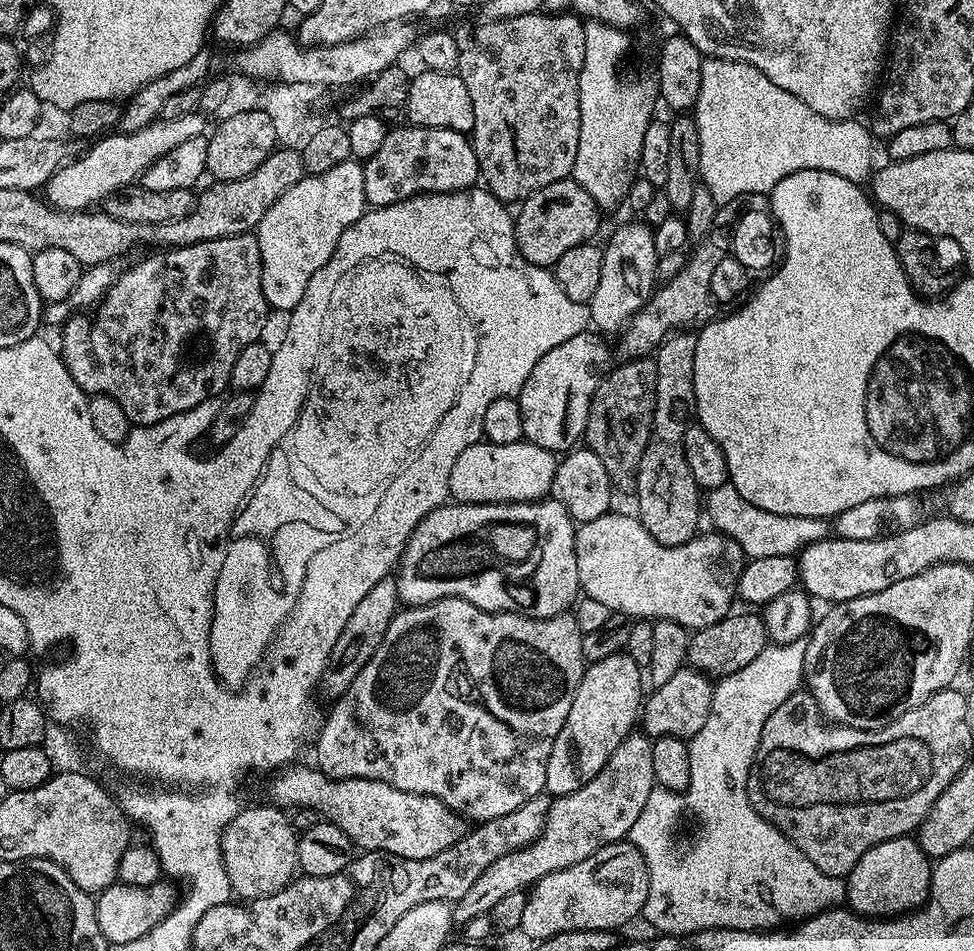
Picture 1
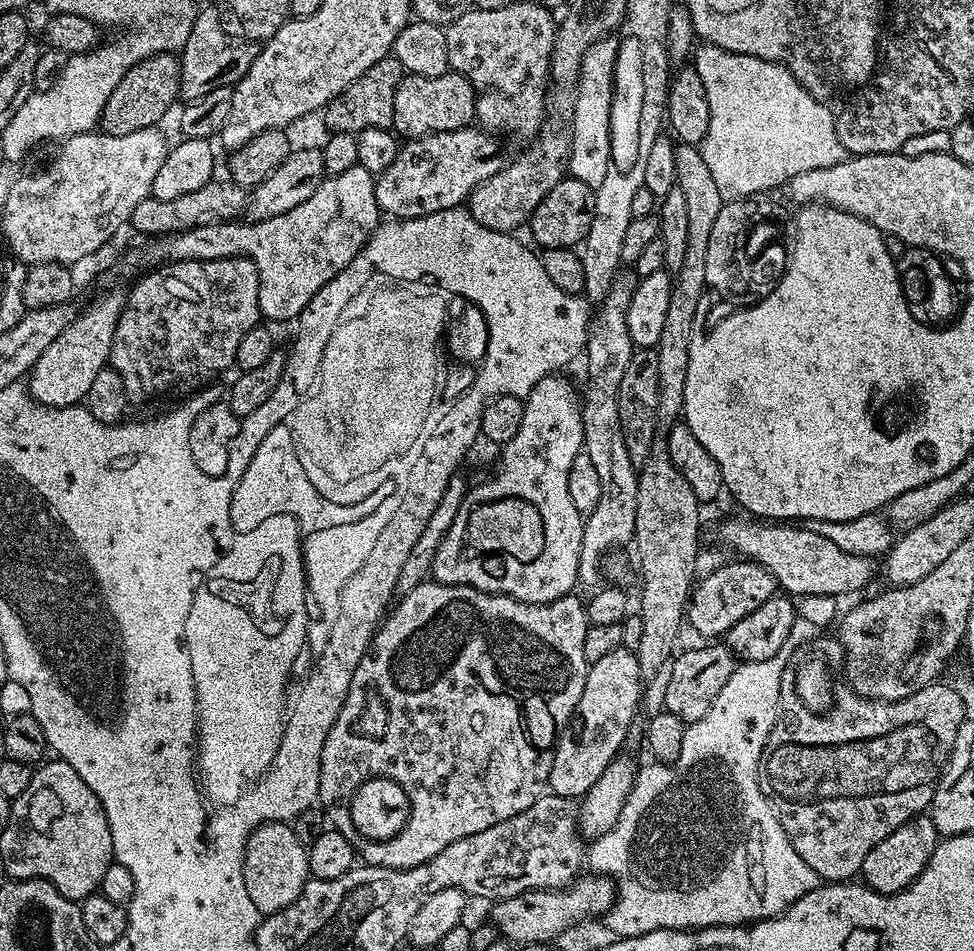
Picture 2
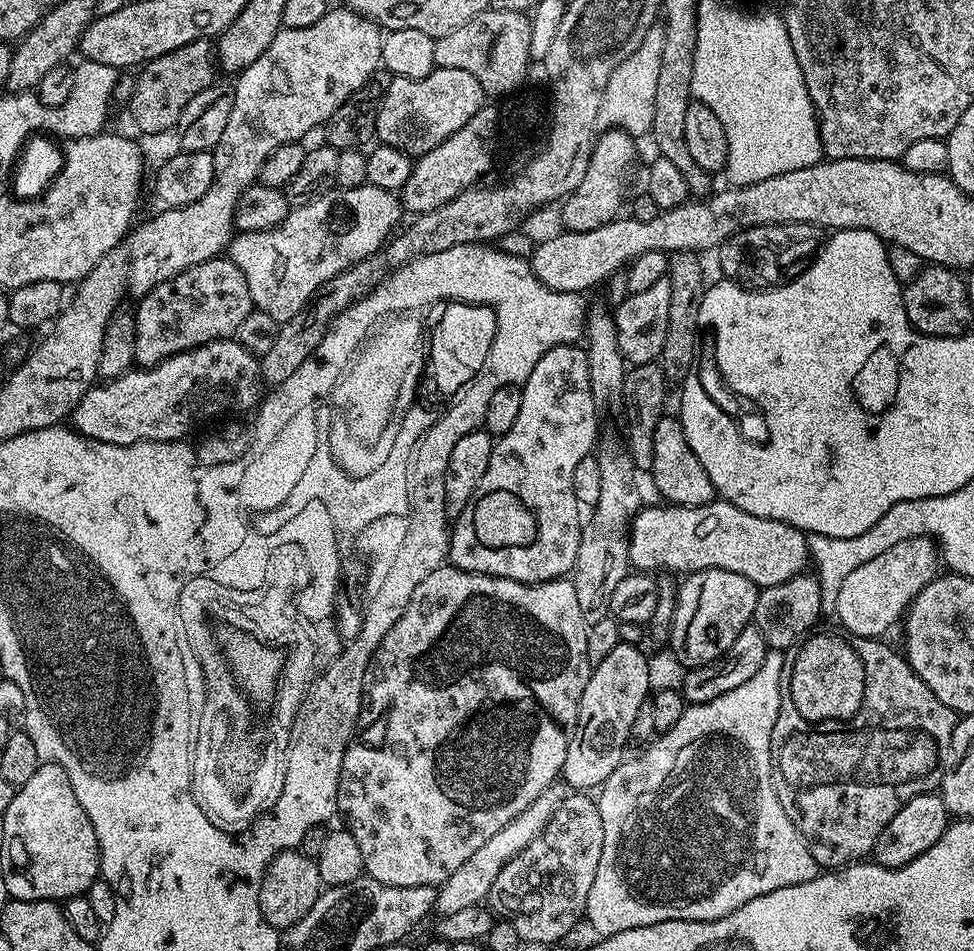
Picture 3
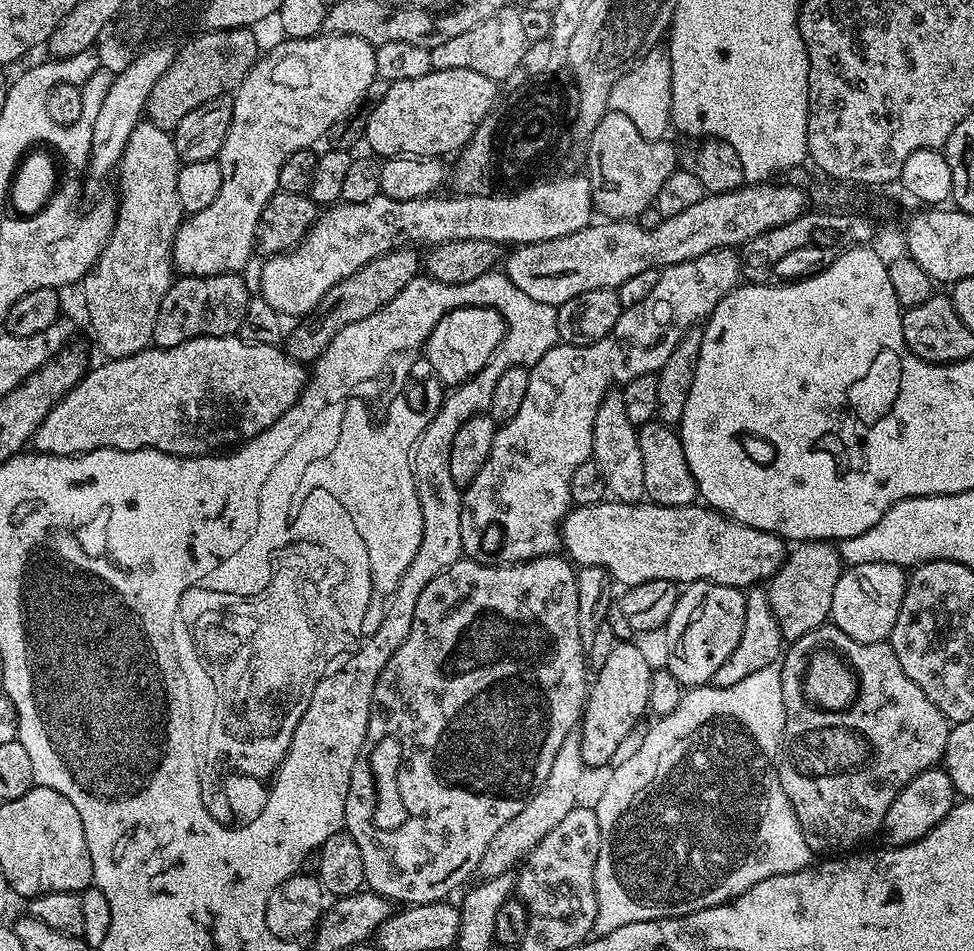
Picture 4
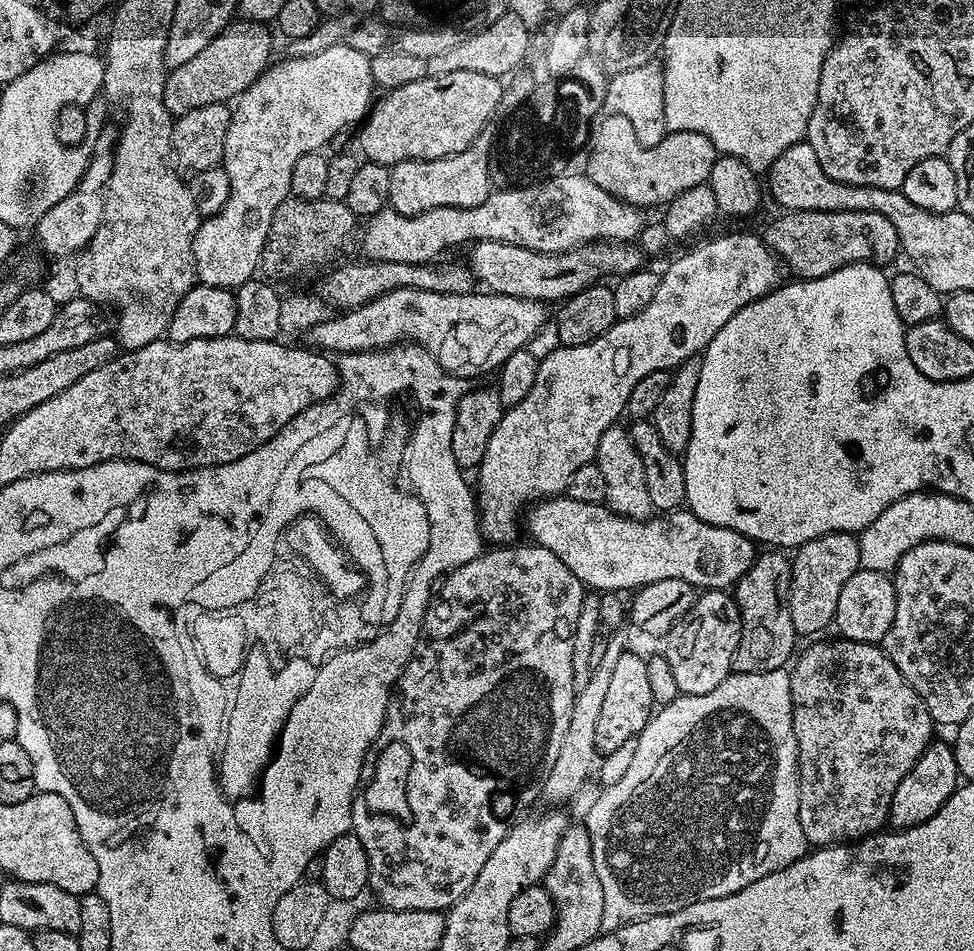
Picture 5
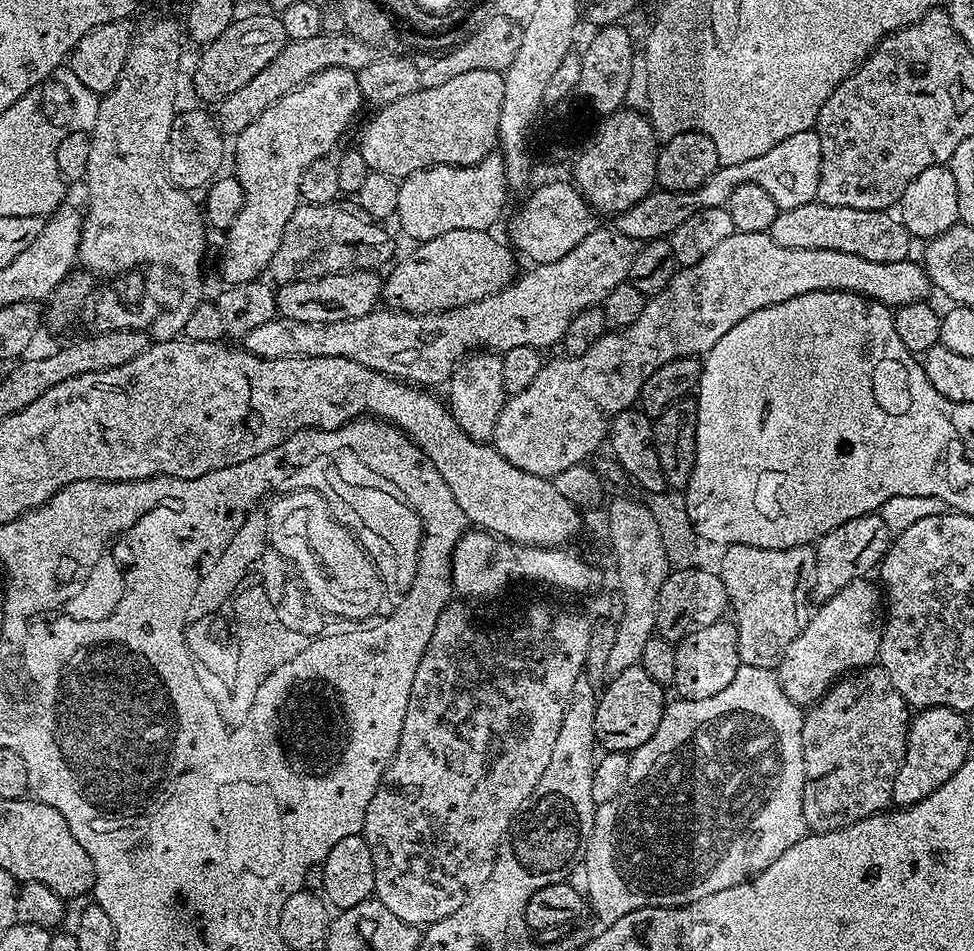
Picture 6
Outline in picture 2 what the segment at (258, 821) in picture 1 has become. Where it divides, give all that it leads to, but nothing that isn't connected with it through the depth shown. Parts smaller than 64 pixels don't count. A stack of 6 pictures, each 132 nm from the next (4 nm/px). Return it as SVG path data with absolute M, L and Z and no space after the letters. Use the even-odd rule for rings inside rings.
M273 822L259 824L248 835L244 851L244 881L246 894L250 894L250 902L260 911L261 917L274 914L278 910L286 910L302 894L308 884L308 850L295 837L291 823Z

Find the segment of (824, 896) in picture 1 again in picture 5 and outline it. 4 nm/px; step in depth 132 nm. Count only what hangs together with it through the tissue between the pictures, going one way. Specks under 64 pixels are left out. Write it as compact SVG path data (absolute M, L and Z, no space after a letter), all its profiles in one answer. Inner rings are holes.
M784 668L769 672L732 672L710 694L677 696L674 702L657 707L648 717L646 725L636 737L637 749L631 765L618 782L603 789L600 797L588 808L586 827L594 854L594 870L598 870L598 882L602 882L601 933L613 932L635 920L661 916L682 910L694 902L726 898L766 874L782 870L798 862L809 851L806 834L802 834L800 821L800 777L796 762L796 735L792 725L792 695L790 675Z

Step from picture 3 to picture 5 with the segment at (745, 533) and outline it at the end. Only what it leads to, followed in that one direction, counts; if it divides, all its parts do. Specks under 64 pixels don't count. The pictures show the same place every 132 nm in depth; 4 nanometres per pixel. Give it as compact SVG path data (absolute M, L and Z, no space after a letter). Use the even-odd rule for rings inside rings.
M561 494L533 503L526 516L526 524L527 520L528 532L532 535L529 537L540 547L562 558L568 569L597 593L620 592L624 588L635 590L662 578L682 578L697 590L728 590L740 581L746 570L750 570L758 555L755 540L738 534L738 530L702 522L687 510L656 514L645 521L631 520L612 512L604 504L574 502L567 494Z

